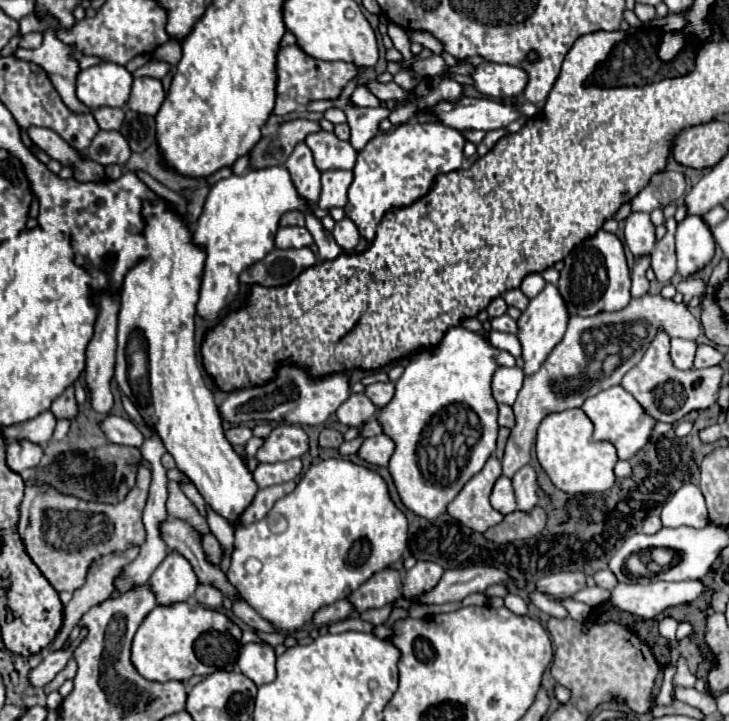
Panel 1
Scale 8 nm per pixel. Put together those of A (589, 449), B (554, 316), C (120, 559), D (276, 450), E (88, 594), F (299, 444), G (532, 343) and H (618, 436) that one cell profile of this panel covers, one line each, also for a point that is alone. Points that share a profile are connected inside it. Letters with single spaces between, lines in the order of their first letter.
A
B G
C E
D F
H

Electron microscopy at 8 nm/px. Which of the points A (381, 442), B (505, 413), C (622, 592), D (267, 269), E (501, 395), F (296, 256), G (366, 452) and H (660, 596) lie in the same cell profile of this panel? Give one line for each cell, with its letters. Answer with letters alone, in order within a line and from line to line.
A G
B
C H
D F
E

